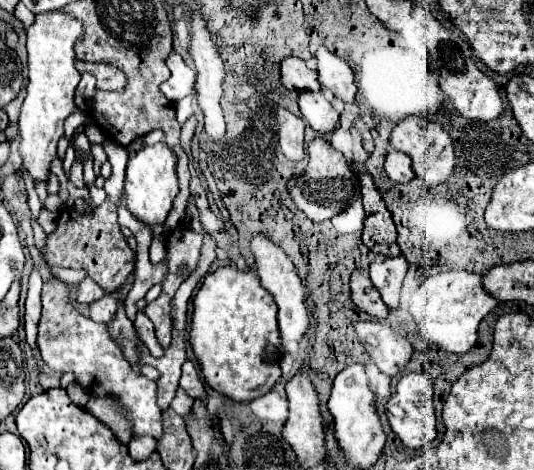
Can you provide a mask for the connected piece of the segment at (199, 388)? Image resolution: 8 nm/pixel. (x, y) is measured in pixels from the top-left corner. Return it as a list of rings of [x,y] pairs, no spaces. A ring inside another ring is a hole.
[[[187,360],[187,362],[183,364],[183,374],[181,374],[179,386],[181,386],[191,398],[199,398],[199,396],[203,396],[203,392],[205,392],[205,386],[203,386],[203,382],[201,382],[201,378],[199,378],[197,366],[195,366],[191,360]]]

